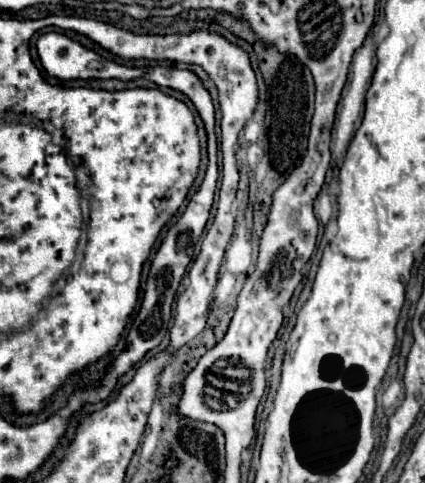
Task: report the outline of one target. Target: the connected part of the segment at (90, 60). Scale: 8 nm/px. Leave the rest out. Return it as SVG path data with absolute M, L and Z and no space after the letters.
M45 33L39 37L37 41L37 51L41 57L41 63L45 67L45 71L61 81L71 81L71 79L109 79L109 77L117 77L123 81L135 79L135 77L145 77L147 69L133 69L129 65L111 61L101 57L97 51L83 47L79 41L63 35L63 33Z

